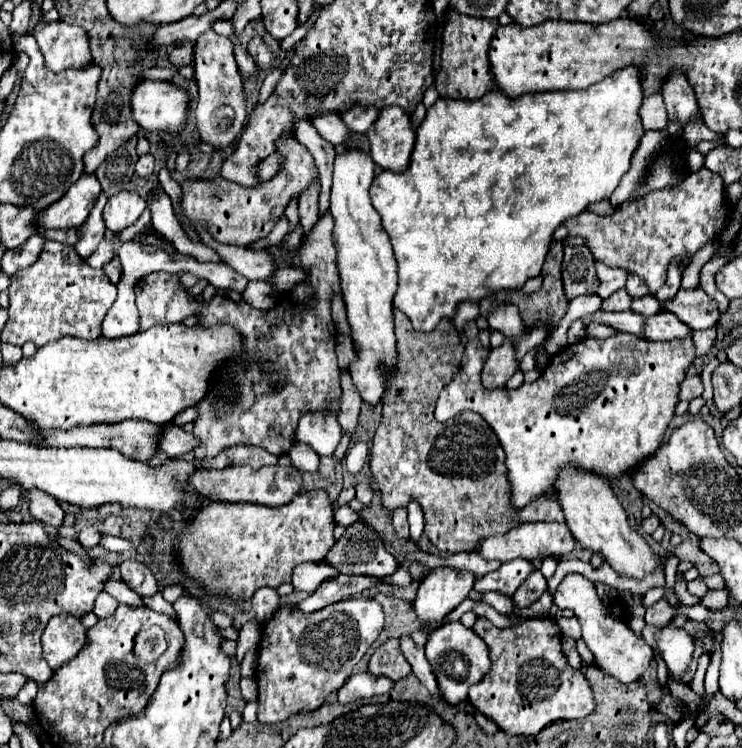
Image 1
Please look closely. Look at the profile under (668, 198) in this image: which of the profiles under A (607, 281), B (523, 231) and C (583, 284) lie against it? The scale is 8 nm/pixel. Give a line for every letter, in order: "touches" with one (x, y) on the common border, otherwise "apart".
A: touches (612, 267)
B: touches (573, 216)
C: touches (591, 252)

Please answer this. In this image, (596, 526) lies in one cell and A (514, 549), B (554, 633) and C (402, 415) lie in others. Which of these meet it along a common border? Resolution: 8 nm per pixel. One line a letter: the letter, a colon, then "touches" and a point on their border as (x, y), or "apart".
A: touches (571, 533)
B: apart
C: touches (560, 506)

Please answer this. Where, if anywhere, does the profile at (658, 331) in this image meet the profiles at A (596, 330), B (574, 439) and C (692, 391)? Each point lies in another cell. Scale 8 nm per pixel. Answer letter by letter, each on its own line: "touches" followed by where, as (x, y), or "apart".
A: apart
B: touches (664, 340)
C: apart

